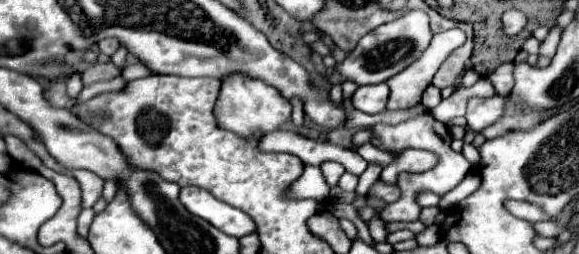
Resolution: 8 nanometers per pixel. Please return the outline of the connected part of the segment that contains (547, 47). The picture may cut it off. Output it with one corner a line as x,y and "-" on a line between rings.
555,26
555,28
551,28
551,32
549,32
549,36
543,40
543,44
541,44
541,50
539,50
539,56
553,56
555,54
555,50
557,50
557,44
559,44
559,38
561,38
561,32
563,32
563,28
559,28
559,26

